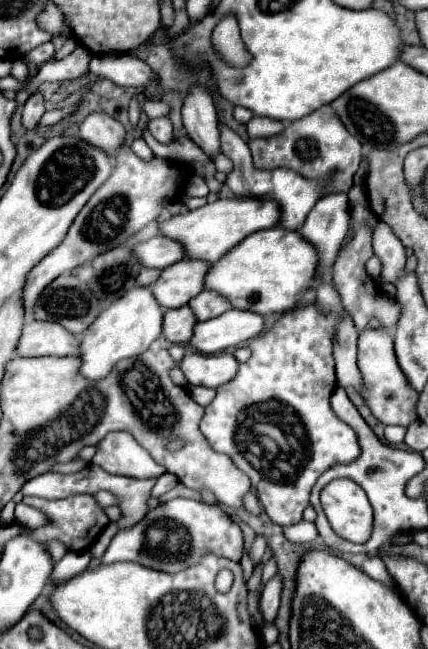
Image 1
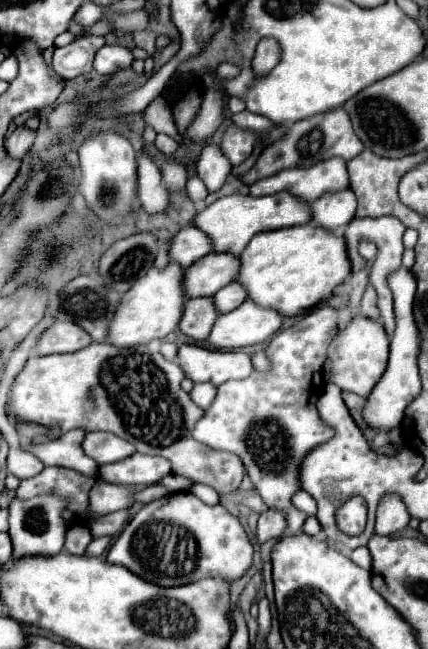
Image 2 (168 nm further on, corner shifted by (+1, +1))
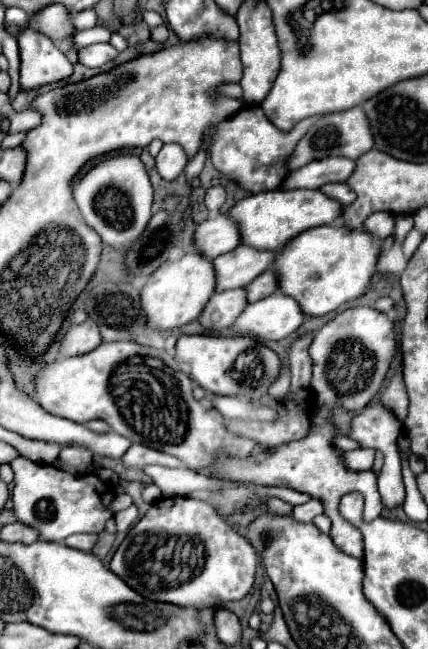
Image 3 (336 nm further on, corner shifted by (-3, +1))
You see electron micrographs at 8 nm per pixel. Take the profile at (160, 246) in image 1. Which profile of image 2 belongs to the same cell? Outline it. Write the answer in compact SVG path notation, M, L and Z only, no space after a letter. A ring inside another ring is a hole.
M186 226L170 240L168 256L172 262L180 264L182 268L188 268L192 262L196 262L198 258L210 252L212 248L210 248L208 236L202 234L196 226Z

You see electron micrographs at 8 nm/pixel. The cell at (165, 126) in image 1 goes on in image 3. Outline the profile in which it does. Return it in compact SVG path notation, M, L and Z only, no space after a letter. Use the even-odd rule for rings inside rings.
M164 144L160 154L156 156L156 170L164 180L170 182L182 174L186 162L188 158L178 144Z

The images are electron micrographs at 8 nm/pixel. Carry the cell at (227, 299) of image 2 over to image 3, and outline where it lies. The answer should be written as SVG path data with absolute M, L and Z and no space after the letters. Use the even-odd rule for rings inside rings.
M266 270L266 272L260 274L254 282L250 282L250 284L246 286L246 290L248 290L248 302L258 302L260 298L266 298L268 294L278 292L276 272Z

